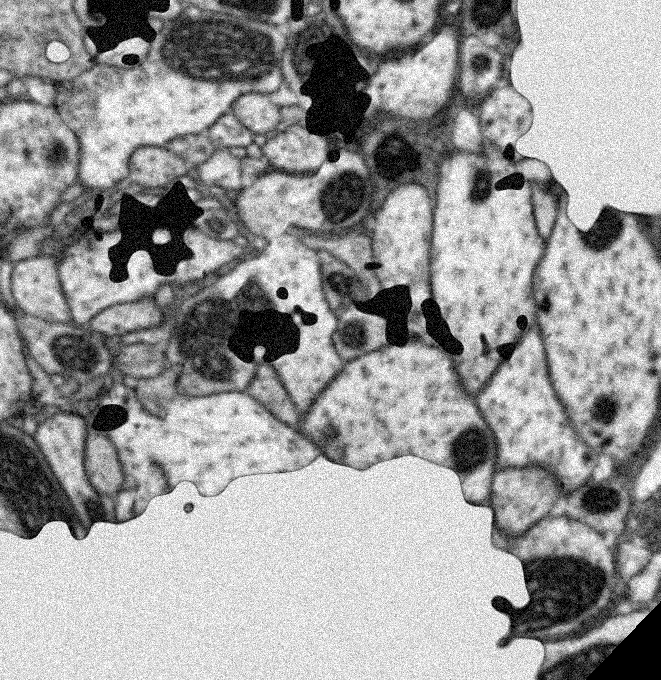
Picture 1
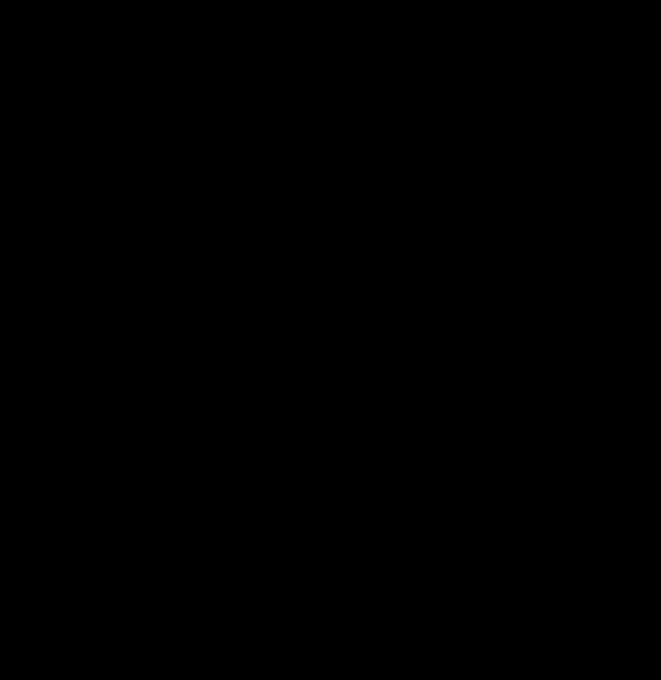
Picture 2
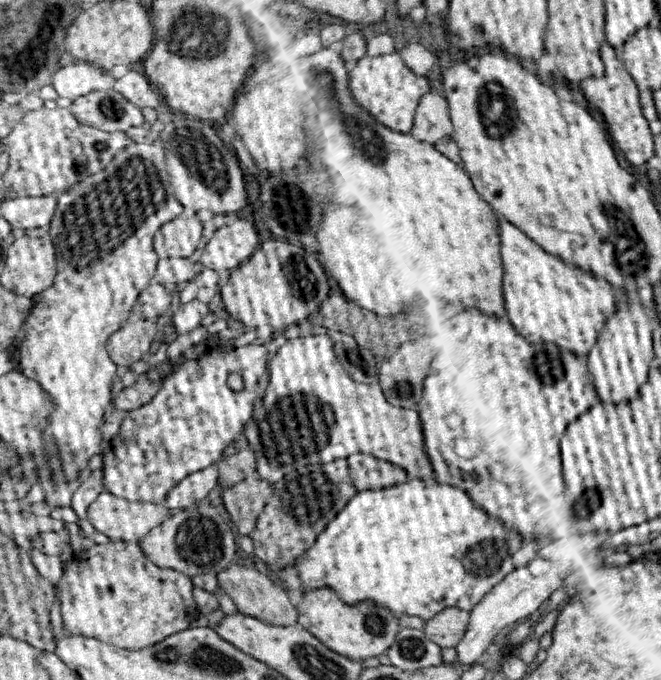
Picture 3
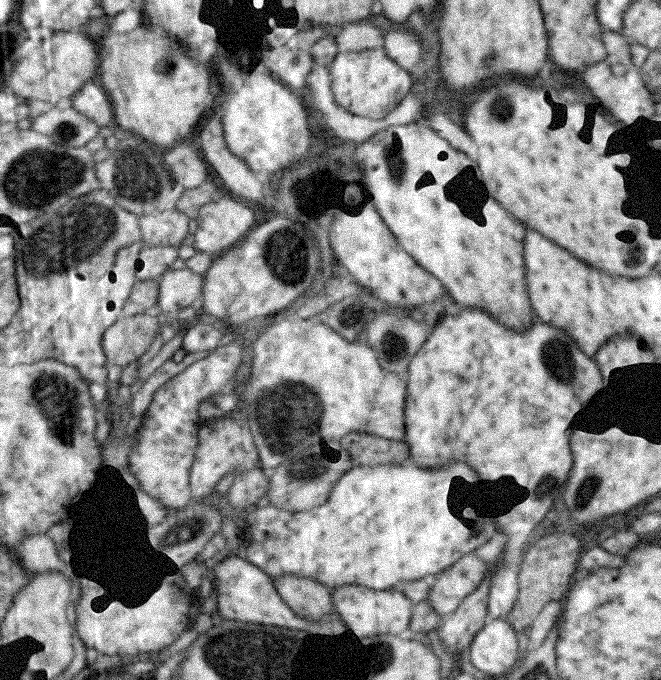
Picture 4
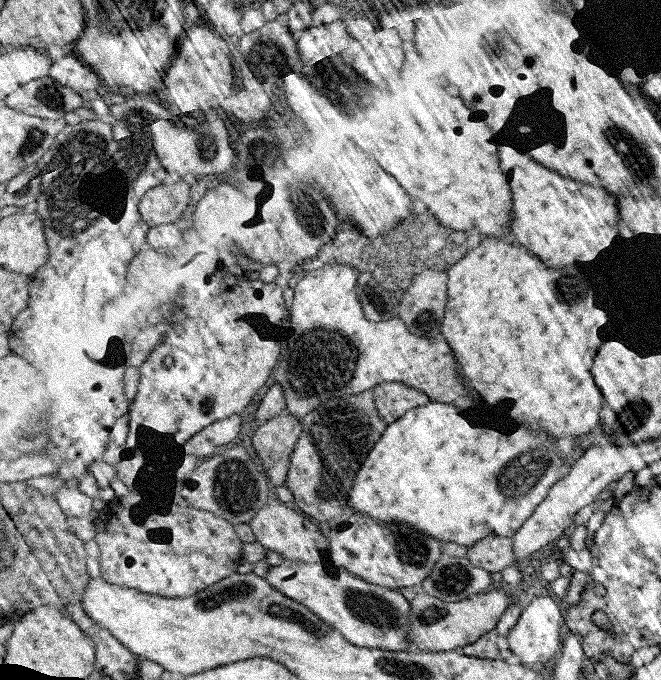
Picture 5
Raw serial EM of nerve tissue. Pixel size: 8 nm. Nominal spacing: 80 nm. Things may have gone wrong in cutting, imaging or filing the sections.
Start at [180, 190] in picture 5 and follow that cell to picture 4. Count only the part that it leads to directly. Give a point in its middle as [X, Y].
[169, 228]

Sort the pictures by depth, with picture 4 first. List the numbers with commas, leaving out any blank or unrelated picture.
4, 1, 3, 5

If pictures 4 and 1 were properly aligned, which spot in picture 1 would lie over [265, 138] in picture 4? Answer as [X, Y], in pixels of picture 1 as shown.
[404, 94]

